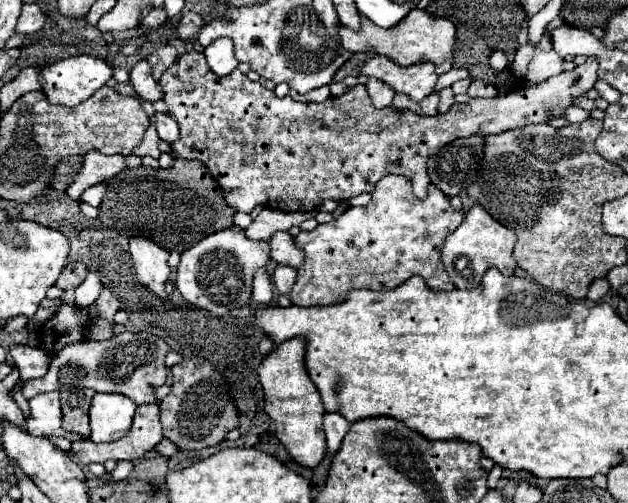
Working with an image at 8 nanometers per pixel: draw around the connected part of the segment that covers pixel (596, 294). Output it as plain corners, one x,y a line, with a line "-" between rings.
596,280
592,286
590,286
590,292
588,292
588,300
592,300
592,302
598,302
606,292
610,290
610,284
608,284
608,280

